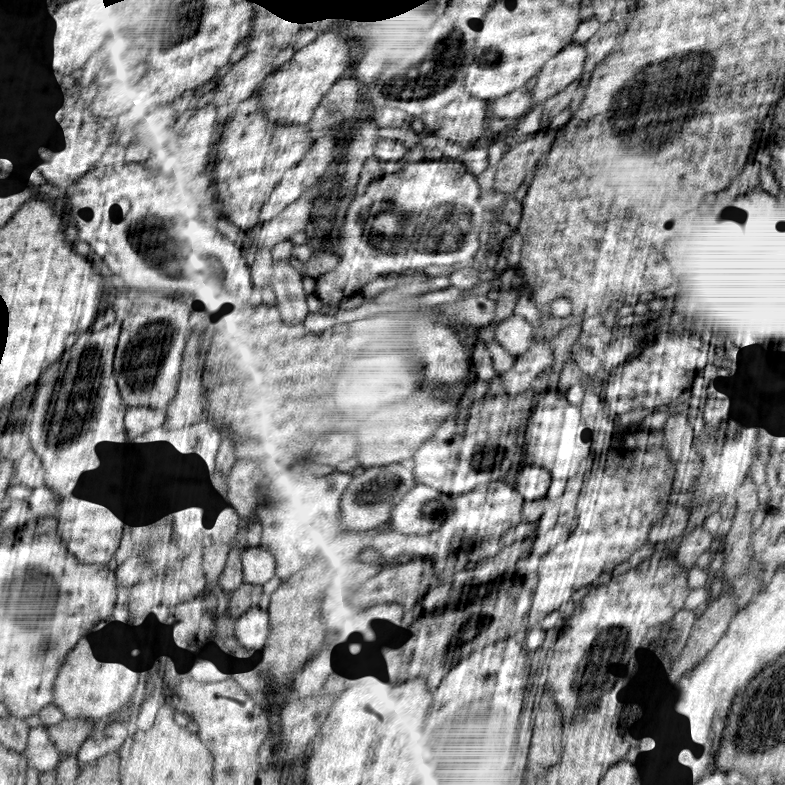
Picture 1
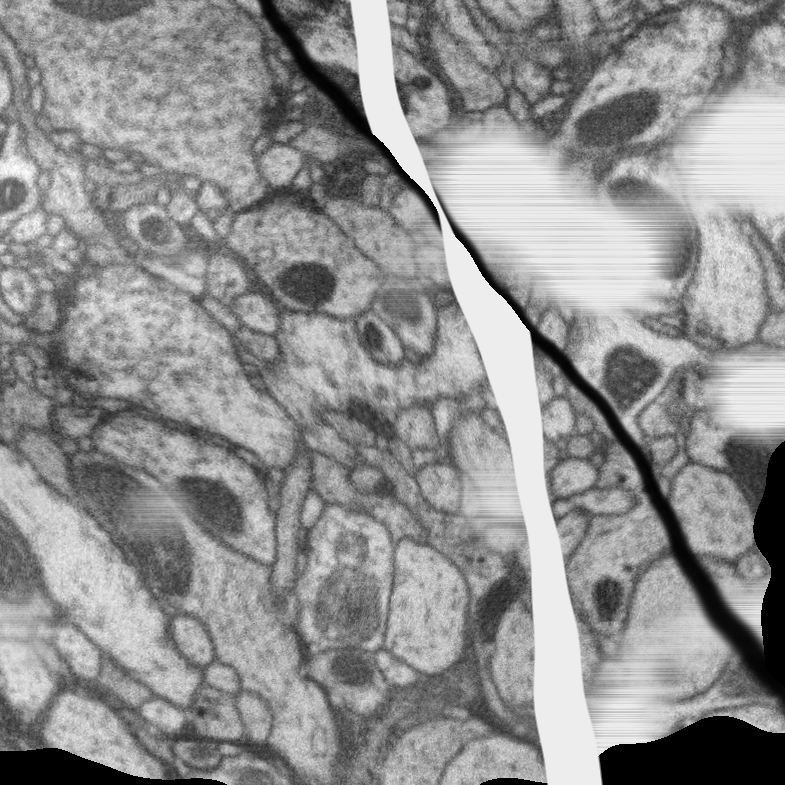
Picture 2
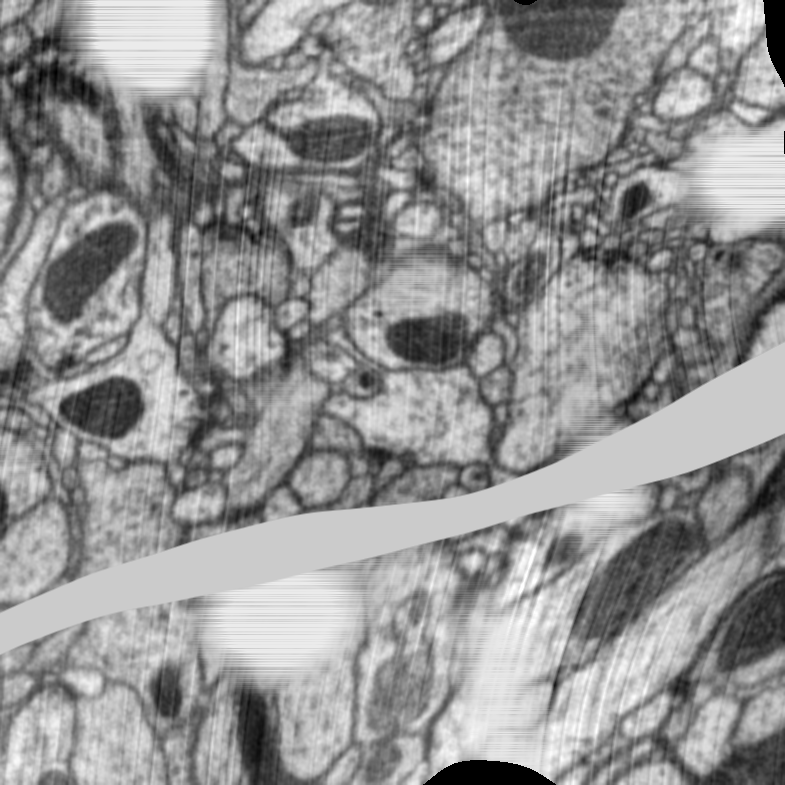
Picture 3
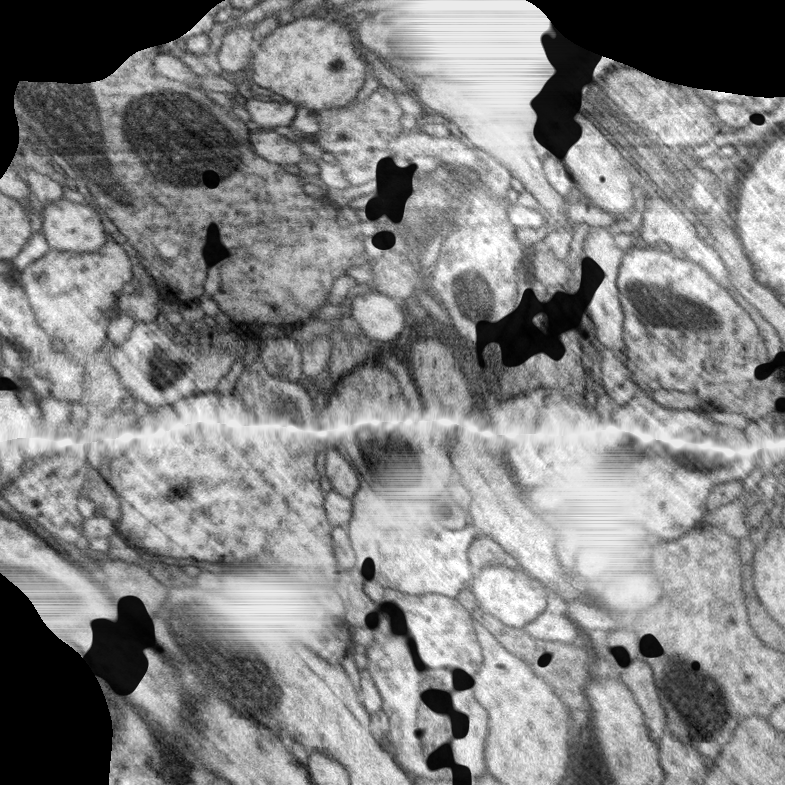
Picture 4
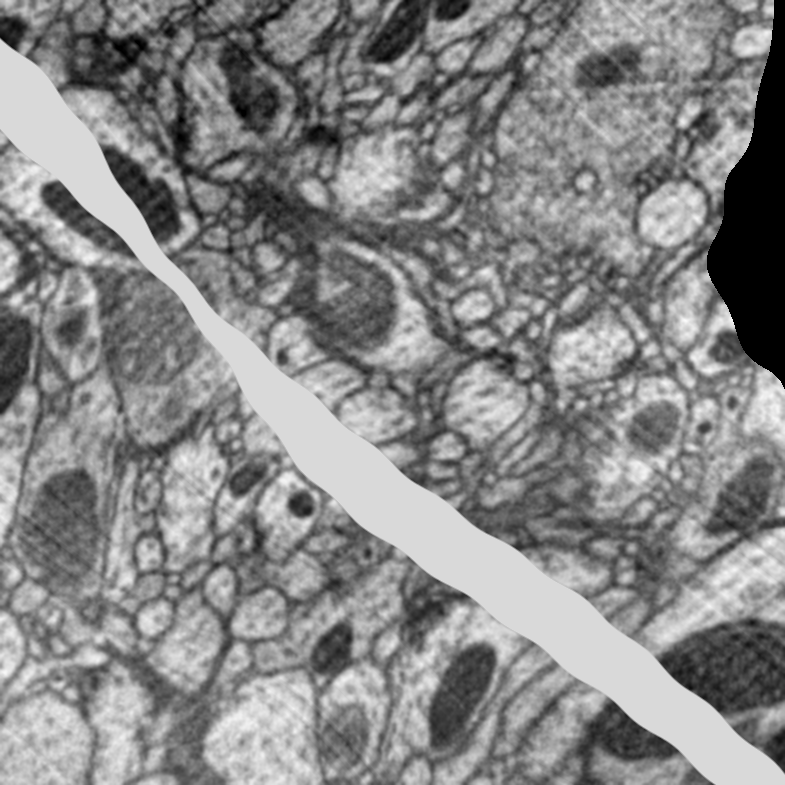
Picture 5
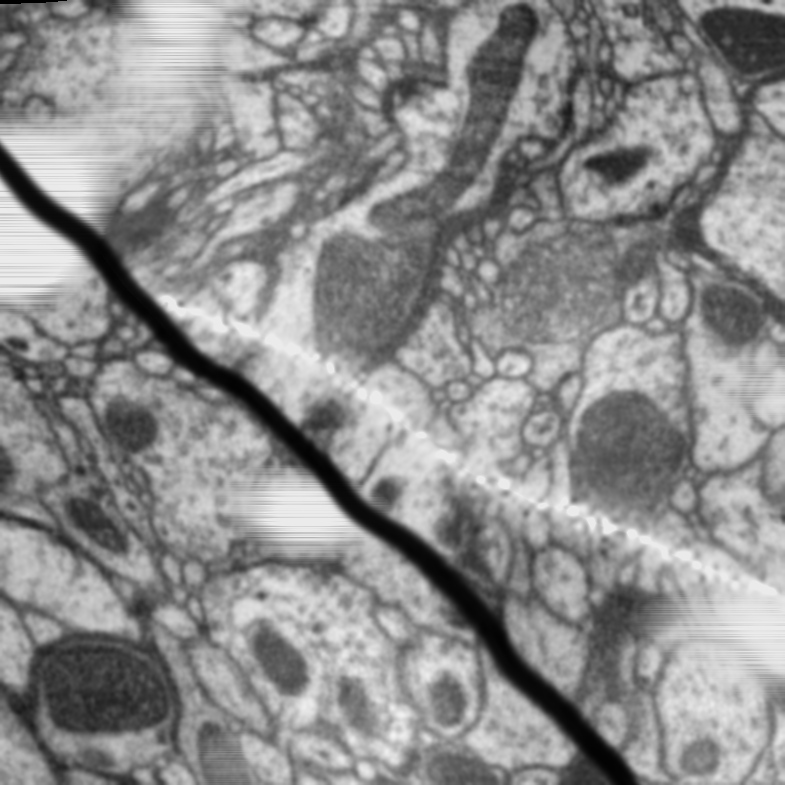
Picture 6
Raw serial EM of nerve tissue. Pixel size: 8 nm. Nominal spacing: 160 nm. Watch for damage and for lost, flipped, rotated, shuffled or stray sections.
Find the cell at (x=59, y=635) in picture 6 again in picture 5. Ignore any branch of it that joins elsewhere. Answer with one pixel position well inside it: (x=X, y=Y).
(x=777, y=612)

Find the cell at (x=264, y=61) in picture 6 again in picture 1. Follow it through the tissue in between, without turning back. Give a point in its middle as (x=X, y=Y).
(x=563, y=68)

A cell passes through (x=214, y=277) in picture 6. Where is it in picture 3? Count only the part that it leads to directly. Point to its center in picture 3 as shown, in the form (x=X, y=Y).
(x=417, y=222)

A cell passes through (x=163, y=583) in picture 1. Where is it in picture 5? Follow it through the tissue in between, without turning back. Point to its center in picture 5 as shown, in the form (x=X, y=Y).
(x=30, y=594)

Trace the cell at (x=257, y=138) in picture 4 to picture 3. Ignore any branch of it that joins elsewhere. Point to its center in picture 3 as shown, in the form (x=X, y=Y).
(x=448, y=38)

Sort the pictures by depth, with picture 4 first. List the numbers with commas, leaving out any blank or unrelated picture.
4, 3, 2, 1, 5, 6

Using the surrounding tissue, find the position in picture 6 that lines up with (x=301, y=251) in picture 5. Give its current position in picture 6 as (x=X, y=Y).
(x=421, y=216)

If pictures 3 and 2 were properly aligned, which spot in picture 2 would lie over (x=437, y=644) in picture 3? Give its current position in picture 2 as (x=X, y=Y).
(x=313, y=570)

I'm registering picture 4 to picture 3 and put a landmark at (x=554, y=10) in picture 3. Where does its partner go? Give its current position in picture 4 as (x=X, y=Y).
(x=198, y=152)

